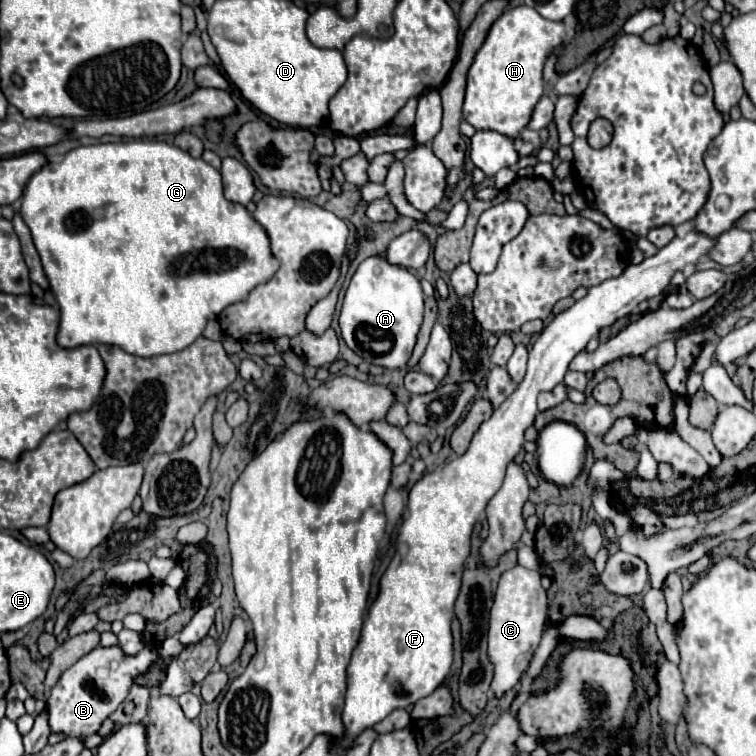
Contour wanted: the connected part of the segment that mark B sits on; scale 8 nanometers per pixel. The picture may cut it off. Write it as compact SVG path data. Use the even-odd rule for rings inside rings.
M97 646L83 658L79 658L71 668L67 668L51 696L45 700L43 710L49 714L49 728L53 734L65 734L67 738L79 738L85 742L89 736L97 734L101 724L119 708L119 704L129 696L135 678L147 672L159 658L155 650L141 650L135 656L127 656L119 646Z

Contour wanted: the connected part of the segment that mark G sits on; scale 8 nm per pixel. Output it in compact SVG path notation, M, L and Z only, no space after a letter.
M129 140L119 144L93 144L79 146L65 154L61 162L49 162L37 170L23 192L23 202L19 214L31 230L35 248L39 252L45 276L51 284L51 290L57 298L61 310L61 324L57 334L57 344L61 348L77 348L85 344L113 344L123 348L129 354L151 358L161 354L173 354L185 350L193 344L205 330L209 318L219 316L221 310L229 304L241 302L247 294L261 282L267 282L277 272L277 260L271 256L269 238L265 230L253 220L245 206L225 200L221 174L201 158L185 154L185 150L157 140Z

